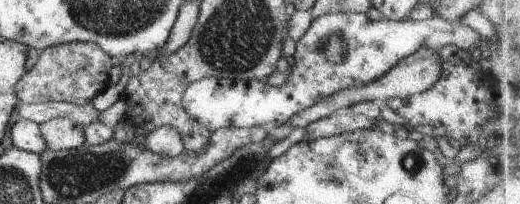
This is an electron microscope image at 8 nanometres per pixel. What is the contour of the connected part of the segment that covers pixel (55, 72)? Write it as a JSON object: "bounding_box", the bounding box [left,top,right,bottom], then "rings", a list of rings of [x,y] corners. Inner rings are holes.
{"bounding_box":[16,42,112,106],"rings":[[[71,42],[50,46],[42,50],[34,68],[18,80],[16,97],[25,104],[64,101],[84,106],[110,85],[108,74],[112,67],[111,57],[96,44]]]}

